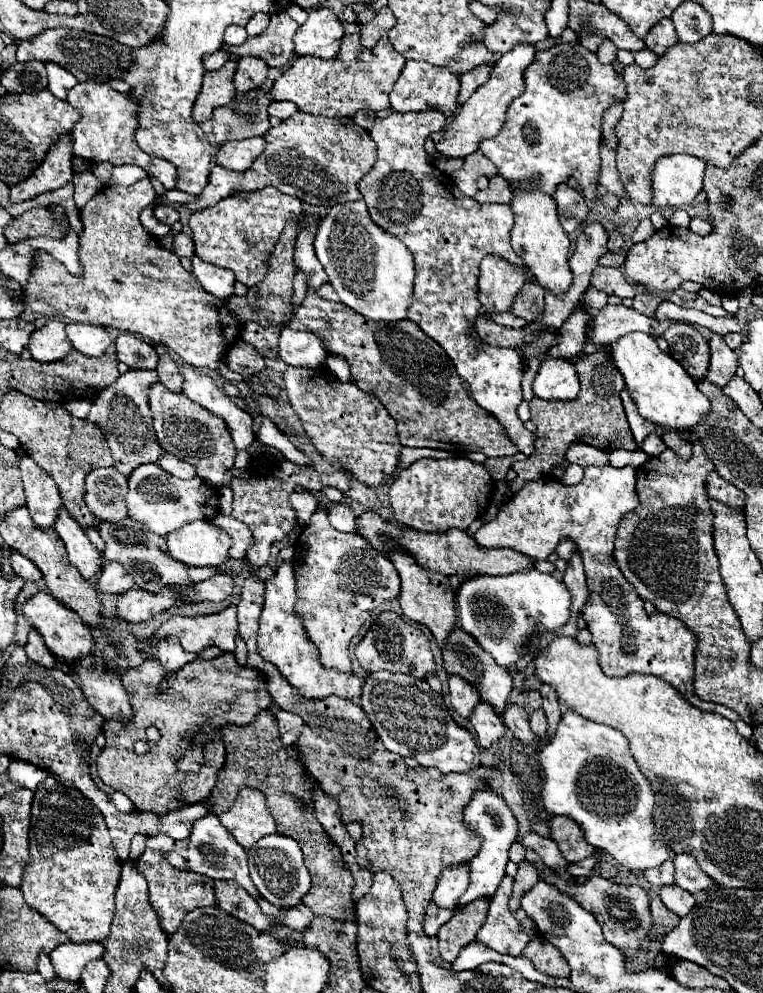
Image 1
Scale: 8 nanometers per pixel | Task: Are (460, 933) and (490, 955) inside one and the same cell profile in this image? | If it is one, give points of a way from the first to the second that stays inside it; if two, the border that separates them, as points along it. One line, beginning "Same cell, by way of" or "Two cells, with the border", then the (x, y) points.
Two cells, with the border (450, 965), (457, 959), (459, 952), (467, 944), (474, 942), (476, 939)

